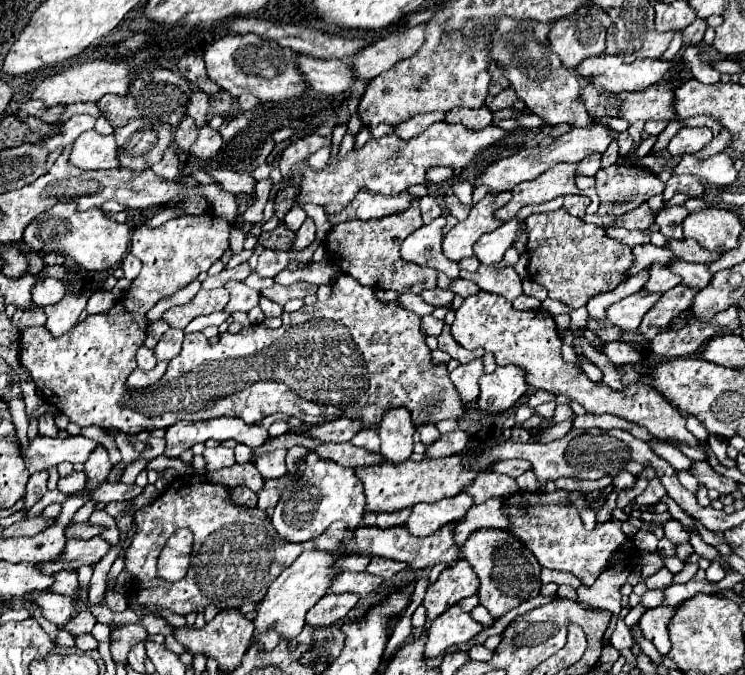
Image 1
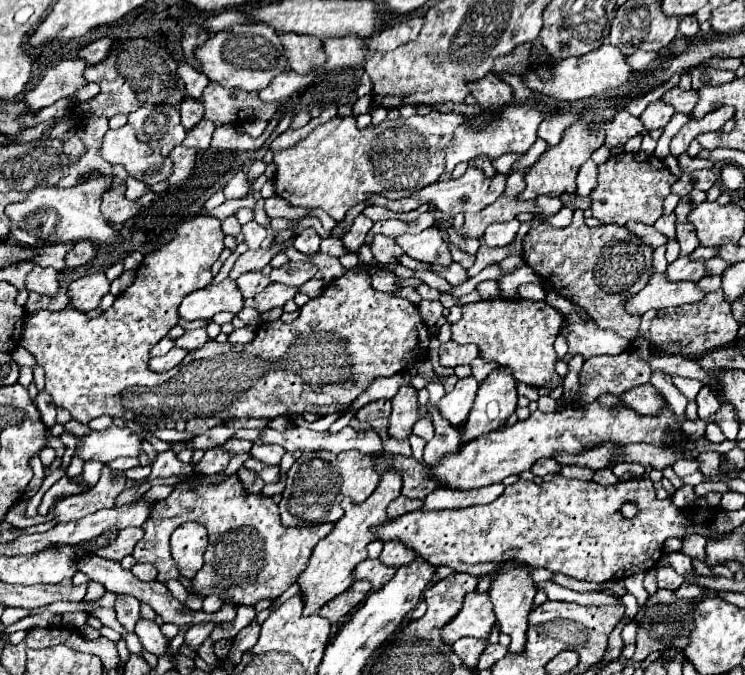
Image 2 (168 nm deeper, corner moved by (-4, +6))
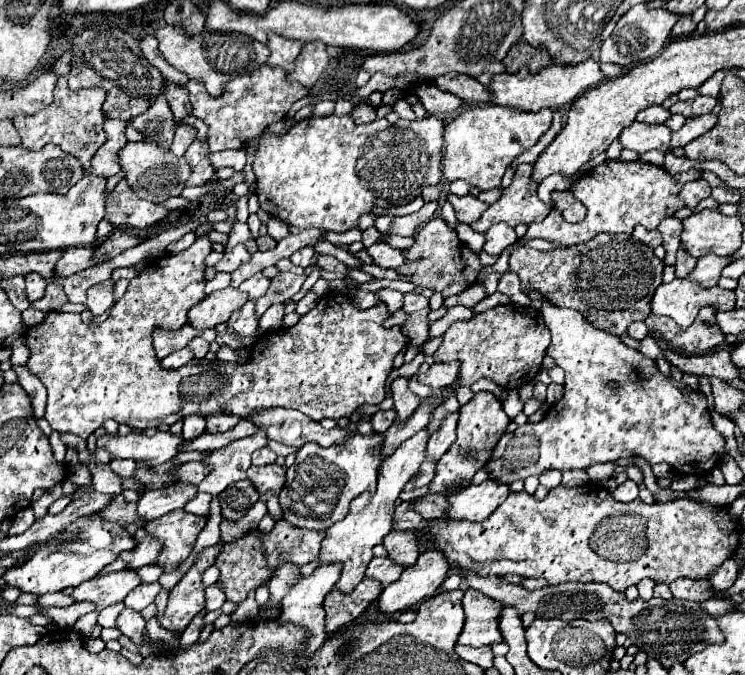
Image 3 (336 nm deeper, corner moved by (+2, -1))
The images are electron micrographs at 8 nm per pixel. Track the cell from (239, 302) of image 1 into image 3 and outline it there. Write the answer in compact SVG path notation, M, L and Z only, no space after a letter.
M256 274L256 276L252 276L252 278L248 278L248 280L244 280L242 284L240 284L240 288L238 290L242 290L242 292L246 292L248 294L248 298L260 298L260 296L264 296L264 292L268 290L268 286L270 286L270 280L268 278L264 278L262 274Z

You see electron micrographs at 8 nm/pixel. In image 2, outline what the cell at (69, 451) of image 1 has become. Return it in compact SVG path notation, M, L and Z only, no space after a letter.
M110 425L106 431L92 431L84 437L76 447L76 455L84 461L96 459L102 463L110 463L118 457L140 457L142 441L146 439L128 427Z

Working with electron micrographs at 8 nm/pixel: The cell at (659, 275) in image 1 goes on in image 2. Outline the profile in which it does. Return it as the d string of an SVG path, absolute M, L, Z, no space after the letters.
M678 257L674 263L668 265L666 275L670 277L670 281L700 281L702 277L706 277L706 265L704 259L690 259L690 257Z

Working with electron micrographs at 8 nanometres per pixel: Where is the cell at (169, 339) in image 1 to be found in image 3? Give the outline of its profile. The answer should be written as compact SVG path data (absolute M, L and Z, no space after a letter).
M192 338L190 342L188 342L188 348L194 352L194 358L204 358L206 356L206 352L208 352L208 342L206 340L202 340L202 338Z

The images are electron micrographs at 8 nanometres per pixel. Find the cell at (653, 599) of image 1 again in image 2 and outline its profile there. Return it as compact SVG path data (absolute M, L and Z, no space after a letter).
M684 583L680 589L676 589L676 595L678 597L686 597L686 599L702 599L702 595L704 595L704 591L706 591L706 587L702 587L702 585L692 585L692 583Z

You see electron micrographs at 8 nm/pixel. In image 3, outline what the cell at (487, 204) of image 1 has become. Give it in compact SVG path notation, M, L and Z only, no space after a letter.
M520 164L516 168L512 184L502 192L500 200L490 204L480 220L472 224L472 230L484 234L496 222L506 222L514 228L518 224L532 224L544 220L552 208L536 196L538 184L532 184L530 172L530 164Z

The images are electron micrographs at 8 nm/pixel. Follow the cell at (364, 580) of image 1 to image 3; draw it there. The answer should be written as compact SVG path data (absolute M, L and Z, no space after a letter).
M374 556L370 560L368 568L366 568L366 576L378 580L382 586L388 586L394 580L398 580L398 576L402 574L402 570L404 568L398 566L398 564L392 564L392 560L388 560L388 558L376 558Z

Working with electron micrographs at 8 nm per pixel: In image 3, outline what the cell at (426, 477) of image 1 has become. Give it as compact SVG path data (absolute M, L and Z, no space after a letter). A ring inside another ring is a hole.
M542 298L540 314L552 332L552 342L546 354L552 356L566 372L564 396L549 408L540 424L526 422L524 426L518 426L516 432L506 432L498 440L496 448L486 460L486 470L494 482L510 484L514 480L538 476L544 470L584 470L598 462L616 462L628 456L640 456L650 464L664 462L680 474L706 474L716 466L718 458L724 454L724 436L712 426L704 394L680 392L672 378L660 374L652 358L628 348L614 334L596 330L576 310L560 308ZM608 380L618 382L618 390L610 390Z

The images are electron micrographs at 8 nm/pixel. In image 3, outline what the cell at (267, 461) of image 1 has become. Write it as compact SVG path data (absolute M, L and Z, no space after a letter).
M260 448L252 454L252 464L254 466L268 466L276 462L276 454L270 448Z

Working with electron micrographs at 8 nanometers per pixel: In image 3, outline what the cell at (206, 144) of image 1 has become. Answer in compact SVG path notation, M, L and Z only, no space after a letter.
M180 124L178 128L176 128L176 134L174 134L174 140L172 140L172 152L176 154L176 156L182 156L186 150L188 150L188 146L194 142L194 138L196 138L196 128L194 126L186 126L186 124Z

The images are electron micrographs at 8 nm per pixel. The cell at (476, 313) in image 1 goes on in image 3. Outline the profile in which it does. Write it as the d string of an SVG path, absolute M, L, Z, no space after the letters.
M506 304L474 314L470 320L454 322L444 332L444 342L436 350L434 360L462 362L460 382L464 386L472 386L478 378L492 378L504 390L518 390L538 374L548 344L550 332L538 310L532 306Z

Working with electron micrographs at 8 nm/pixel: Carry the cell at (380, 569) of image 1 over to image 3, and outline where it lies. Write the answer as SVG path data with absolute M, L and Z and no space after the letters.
M390 532L382 546L388 550L388 558L398 566L412 566L420 554L416 536L412 536L412 532Z

